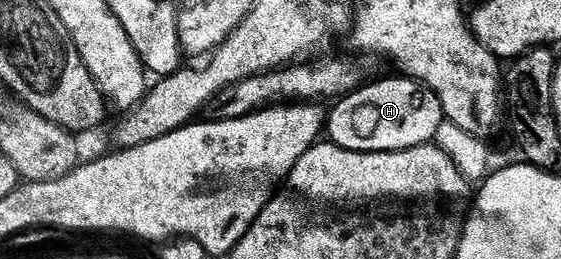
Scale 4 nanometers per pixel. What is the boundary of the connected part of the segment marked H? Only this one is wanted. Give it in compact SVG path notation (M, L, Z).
M401 74L393 75L387 80L371 79L362 87L347 92L346 95L337 97L333 101L334 109L328 112L324 120L325 131L327 133L330 131L328 139L331 144L339 144L357 152L391 152L397 148L407 148L433 141L436 126L440 126L440 122L444 119L436 94L416 80Z

